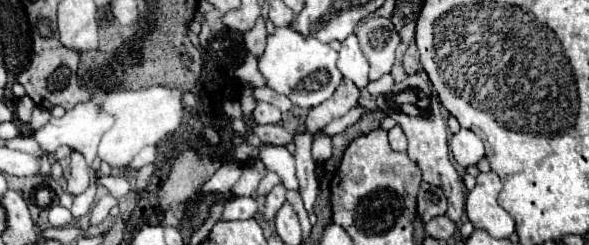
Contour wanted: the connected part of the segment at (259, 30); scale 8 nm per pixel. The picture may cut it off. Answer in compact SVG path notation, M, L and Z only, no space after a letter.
M263 17L257 19L255 27L253 27L251 31L247 31L247 33L243 35L243 39L245 39L245 45L247 45L249 53L251 53L255 59L259 59L259 57L263 55L263 51L265 51L265 45L267 45L267 31L265 31L265 21L263 21Z

